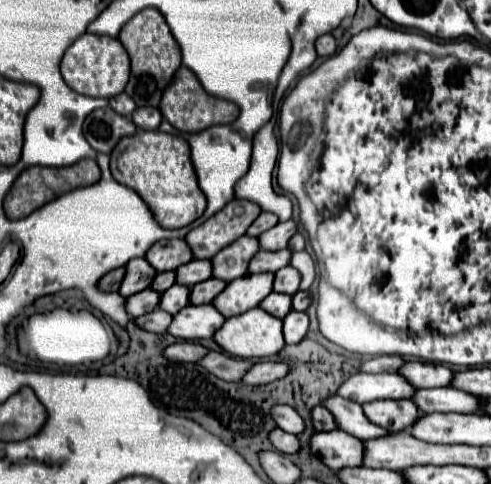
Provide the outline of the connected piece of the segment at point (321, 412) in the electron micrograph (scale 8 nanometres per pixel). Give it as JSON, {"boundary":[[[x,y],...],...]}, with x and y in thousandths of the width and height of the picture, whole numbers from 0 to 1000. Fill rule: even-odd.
{"boundary":[[[644,837],[635,849],[631,849],[631,866],[635,866],[635,878],[644,890],[676,890],[684,886],[684,874],[680,874],[680,862],[672,857],[668,845]]]}

